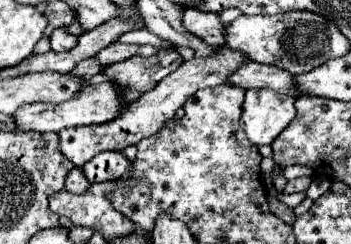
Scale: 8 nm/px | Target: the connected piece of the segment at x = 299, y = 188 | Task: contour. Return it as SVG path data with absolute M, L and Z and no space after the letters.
M300 176L300 178L294 178L294 180L290 180L290 182L286 184L284 192L286 192L286 194L306 192L306 190L308 190L308 186L310 186L310 182L312 182L312 178L310 178L310 176Z

